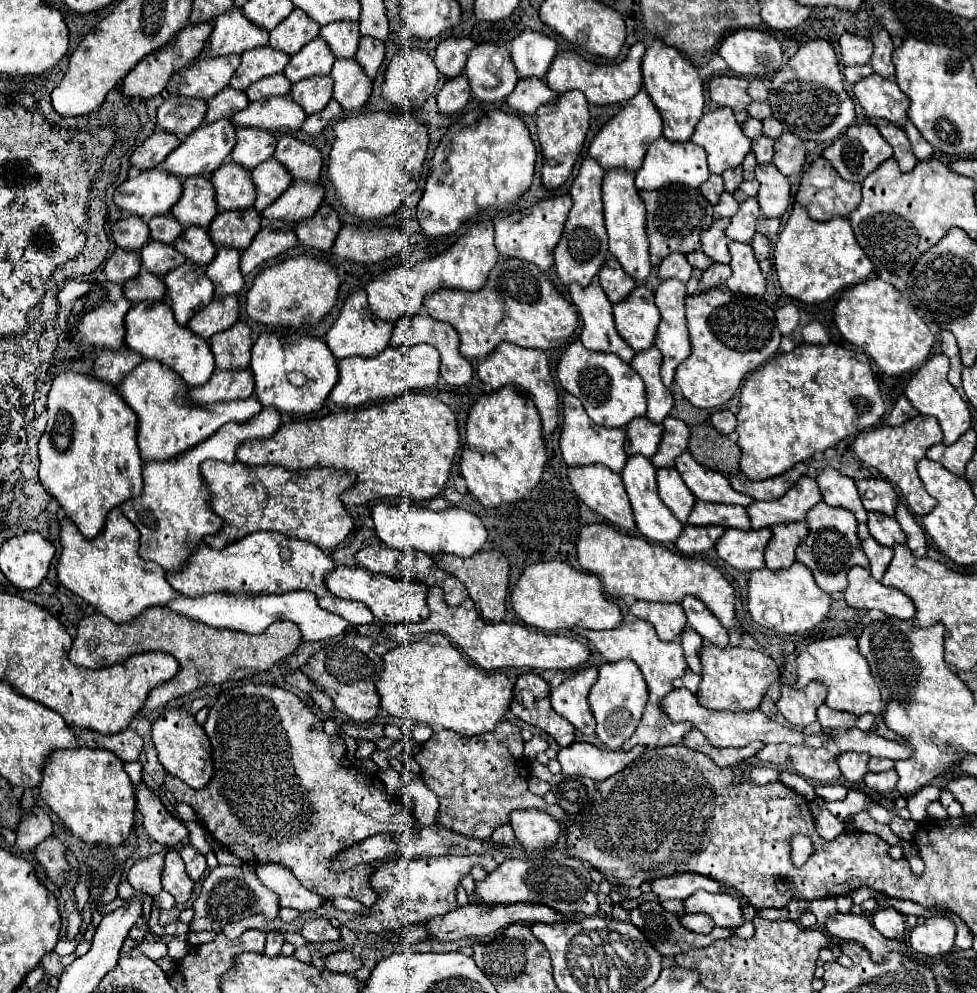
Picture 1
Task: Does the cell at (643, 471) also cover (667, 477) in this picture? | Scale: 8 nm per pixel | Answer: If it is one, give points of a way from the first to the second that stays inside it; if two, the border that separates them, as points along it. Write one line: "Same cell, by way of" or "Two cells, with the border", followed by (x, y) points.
Two cells, with the border (657, 469), (656, 480), (660, 498), (670, 508), (671, 513), (685, 525)

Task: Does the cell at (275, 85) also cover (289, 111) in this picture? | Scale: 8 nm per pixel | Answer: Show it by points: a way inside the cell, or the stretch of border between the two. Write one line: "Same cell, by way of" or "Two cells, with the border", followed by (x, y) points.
Two cells, with the border (251, 103), (266, 98), (284, 97), (290, 95)

